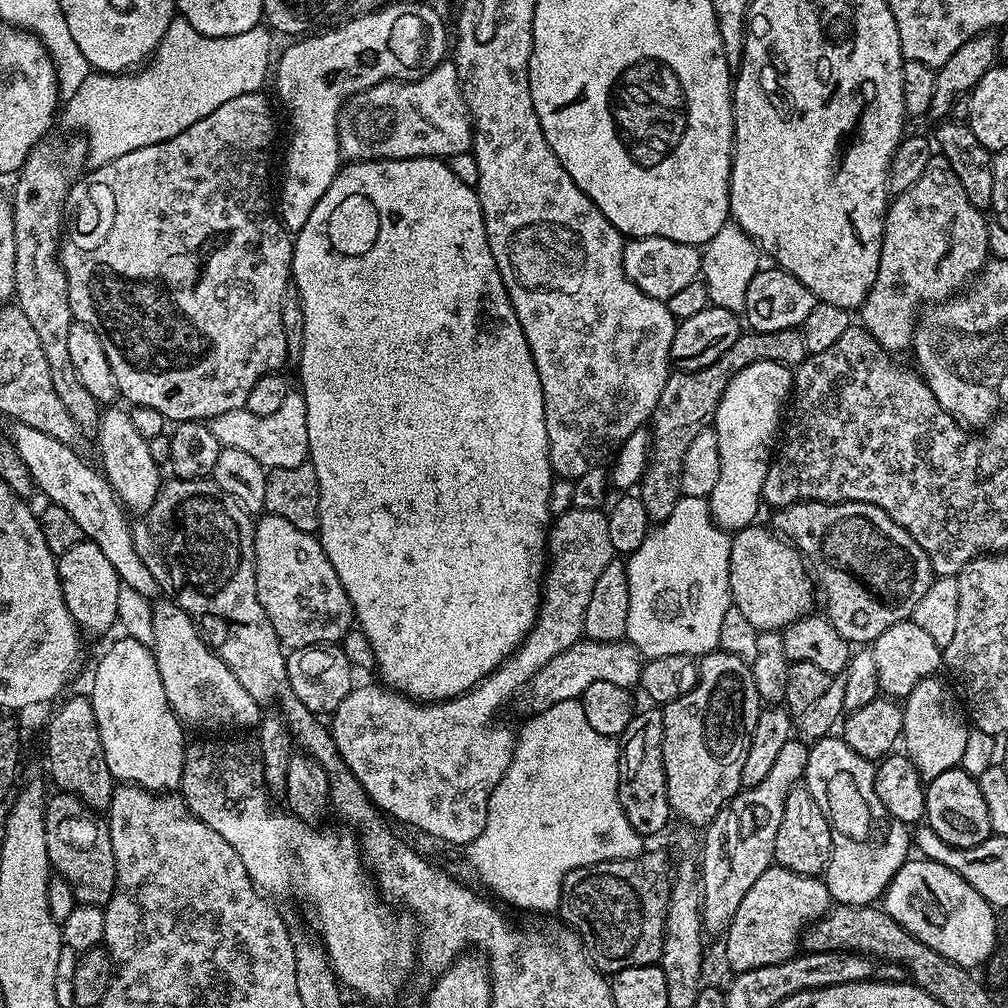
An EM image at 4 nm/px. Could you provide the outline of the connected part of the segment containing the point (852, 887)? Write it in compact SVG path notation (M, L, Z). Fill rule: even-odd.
M826 735L809 747L802 784L825 812L828 824L832 827L832 853L822 879L836 904L863 908L875 905L879 901L876 899L893 887L895 875L910 856L909 825L898 822L898 818L894 818L888 813L886 806L882 806L878 799L878 790L874 790L875 777L876 764L862 758L862 754L854 754L854 750L850 750L850 746L839 735Z

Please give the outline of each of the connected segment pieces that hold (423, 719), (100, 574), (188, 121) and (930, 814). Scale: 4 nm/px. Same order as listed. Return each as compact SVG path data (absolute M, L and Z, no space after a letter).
M574 508L566 510L561 516L555 517L551 521L550 531L548 534L548 542L546 545L546 571L544 574L544 583L540 594L540 613L536 616L536 621L532 627L532 631L528 633L528 637L522 641L512 655L507 656L492 673L490 673L481 684L475 684L469 692L463 696L452 696L449 700L437 700L435 702L421 702L413 700L411 696L404 695L403 692L397 692L383 683L364 684L353 687L351 694L346 698L342 698L342 702L338 702L335 712L330 716L330 731L332 740L336 744L336 751L340 757L344 759L344 765L354 774L354 778L358 778L358 782L364 787L364 792L372 801L373 805L385 817L393 816L396 820L401 820L404 824L409 824L412 828L417 828L420 832L425 832L428 836L433 836L436 840L445 840L448 844L460 844L466 846L470 842L474 842L474 838L478 838L478 834L482 834L482 830L486 826L486 810L490 802L490 794L494 794L494 788L498 786L498 782L502 782L502 774L506 774L506 770L512 761L512 755L516 749L517 737L514 732L508 728L488 728L492 724L492 715L515 694L519 688L523 689L530 678L534 678L534 674L538 674L538 670L542 670L544 666L552 658L558 654L562 654L564 650L570 646L574 646L584 636L584 615L586 614L586 606L590 602L590 593L593 592L594 586L598 583L598 577L602 575L602 570L606 570L606 566L614 558L612 547L610 546L610 526L608 525L607 515L599 508Z
M82 538L56 562L58 578L62 586L62 598L74 618L77 629L88 632L104 632L117 623L118 594L122 587L114 566L110 566L106 554L94 546L94 542Z
M174 18L160 45L139 70L132 70L127 74L89 71L86 82L78 86L74 98L65 100L62 104L62 120L64 116L65 126L72 131L69 133L82 137L83 167L88 170L101 168L106 166L106 162L122 158L122 154L130 154L130 150L142 150L142 146L166 142L182 134L182 130L194 126L194 122L214 114L214 110L218 110L222 102L230 102L230 98L238 98L238 94L261 91L265 87L264 79L267 76L269 79L270 65L274 60L271 35L273 33L267 27L257 26L246 30L246 34L214 38L194 30L194 26L190 26L190 22L183 18Z
M959 766L938 774L938 778L927 781L924 789L924 815L927 827L932 828L934 834L938 834L938 838L942 838L942 842L946 842L950 846L958 846L959 848L978 846L993 835L990 814L986 810L986 801L982 799L980 781L977 777L966 774L966 770Z

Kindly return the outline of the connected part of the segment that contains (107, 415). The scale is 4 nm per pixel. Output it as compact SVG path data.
M120 406L105 407L100 413L99 422L96 423L94 439L96 448L100 451L99 467L116 499L129 513L148 512L150 506L154 506L162 487L162 468L154 462L154 457L150 455L148 440L138 434L129 413L125 409L120 409Z

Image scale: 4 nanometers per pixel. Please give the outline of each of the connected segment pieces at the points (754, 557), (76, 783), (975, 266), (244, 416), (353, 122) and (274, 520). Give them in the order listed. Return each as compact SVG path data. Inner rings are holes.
M756 527L741 528L732 536L732 549L730 550L732 602L738 610L742 610L742 614L748 619L750 626L754 626L760 632L775 632L783 630L786 625L801 620L803 616L809 615L813 611L814 584L810 579L810 572L804 559L787 540L767 527L765 527L766 529Z
M87 695L63 700L55 705L56 713L48 720L48 772L59 791L74 794L90 809L106 810L112 801L114 781L110 766L106 766L94 706Z
M933 154L930 162L926 162L926 170L922 170L922 175L918 182L914 182L914 186L895 193L884 219L884 241L878 262L878 278L874 286L870 286L870 294L866 294L864 303L858 309L859 323L886 351L893 354L907 353L912 346L912 334L916 330L922 306L931 306L957 295L988 263L990 224L989 221L984 221L984 216L985 213L976 208L970 198L966 198L966 190L962 190L958 174L950 170L950 162L946 162L946 158L939 154Z
M289 390L286 399L282 402L279 410L274 410L274 414L259 416L250 414L245 408L239 408L236 412L218 414L210 421L210 427L214 438L218 438L220 445L234 450L246 450L250 458L254 458L266 470L273 468L289 468L298 466L308 460L308 435L306 434L306 402L303 391Z
M445 62L439 64L430 74L426 74L417 80L383 80L378 86L374 86L365 92L359 92L357 96L351 96L344 101L338 118L338 138L340 139L340 155L345 161L359 162L361 160L405 160L406 158L418 158L419 156L435 156L447 158L454 154L462 154L469 151L472 146L472 118L468 115L468 107L464 101L464 89L460 87L460 75L456 73L455 63Z
M264 514L255 521L258 602L270 618L285 649L332 646L353 631L352 603L313 533L290 526L286 518ZM261 519L261 520L260 520Z

